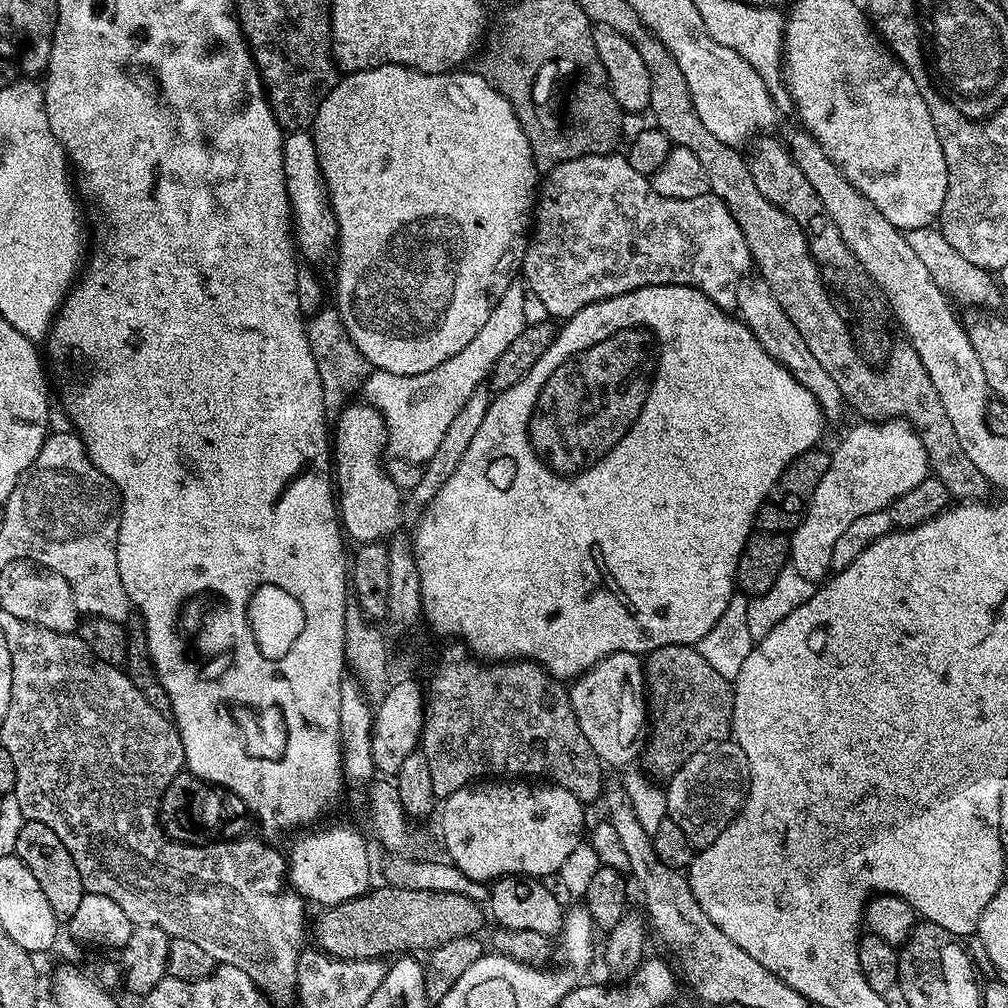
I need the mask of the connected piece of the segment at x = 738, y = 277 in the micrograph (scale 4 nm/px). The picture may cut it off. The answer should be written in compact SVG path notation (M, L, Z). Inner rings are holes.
M609 154L562 162L543 177L534 205L534 227L522 257L522 279L528 290L538 294L552 318L567 318L588 304L659 284L697 288L718 307L732 310L737 307L736 289L753 264L734 214L718 197L666 198L654 191L649 177L630 166L627 155Z

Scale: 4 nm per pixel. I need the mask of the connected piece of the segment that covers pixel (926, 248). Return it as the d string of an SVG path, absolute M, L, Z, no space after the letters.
M928 225L926 227L911 228L905 236L914 251L929 270L934 278L935 285L945 292L957 305L963 307L984 307L989 311L999 311L1004 302L1003 289L993 273L982 267L974 266L972 262L966 261L958 250L946 238L937 227Z

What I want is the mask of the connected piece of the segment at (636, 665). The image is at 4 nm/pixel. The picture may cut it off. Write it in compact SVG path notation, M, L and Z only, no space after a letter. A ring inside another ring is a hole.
M615 652L604 656L593 668L571 681L567 694L568 705L574 710L574 718L578 718L578 726L582 726L582 734L586 734L586 742L590 742L590 750L594 750L601 765L613 764L616 768L627 769L632 766L627 764L632 764L635 760L637 763L641 759L646 733L650 728L650 705L646 695L644 666L637 653Z

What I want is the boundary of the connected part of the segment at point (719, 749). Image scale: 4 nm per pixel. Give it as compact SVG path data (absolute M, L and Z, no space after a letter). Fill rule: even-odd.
M735 739L718 740L715 744L707 744L702 750L698 750L690 758L686 758L686 762L681 766L676 773L666 780L666 795L668 798L668 815L667 819L673 820L678 826L682 826L682 834L686 834L686 838L692 844L693 849L699 850L705 848L707 844L712 844L714 838L718 838L718 834L722 834L722 830L726 830L726 826L730 826L730 822L742 810L742 806L748 797L748 783L750 782L750 766L746 754L742 750L742 746L736 744Z

